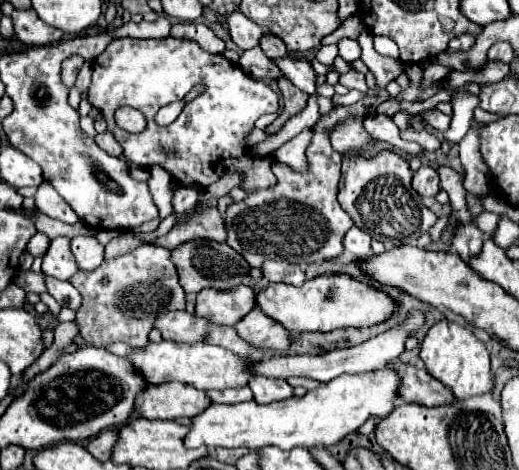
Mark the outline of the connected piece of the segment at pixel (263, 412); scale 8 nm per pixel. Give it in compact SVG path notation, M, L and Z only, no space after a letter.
M379 369L371 373L341 375L327 385L307 391L303 397L291 397L271 405L259 405L255 401L237 403L235 407L209 405L191 419L191 429L183 437L183 443L185 447L247 447L251 451L265 445L277 445L279 449L329 447L357 431L371 415L387 417L393 411L397 387L397 373L393 369Z

